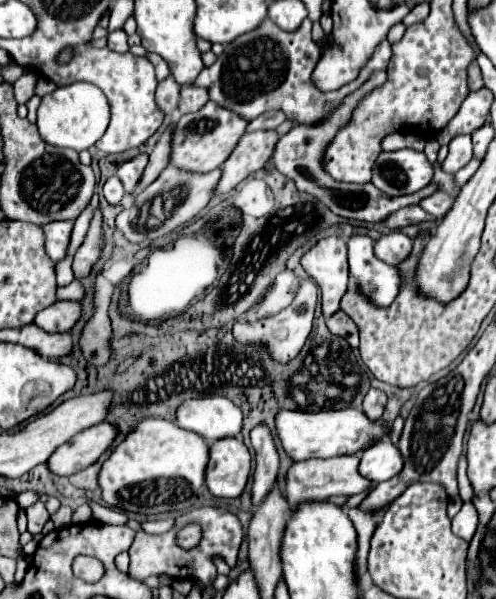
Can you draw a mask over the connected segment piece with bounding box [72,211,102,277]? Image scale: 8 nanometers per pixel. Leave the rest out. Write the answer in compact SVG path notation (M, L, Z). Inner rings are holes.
M100 211L94 213L94 219L90 223L90 229L86 233L86 239L82 243L82 247L78 249L76 257L74 257L74 277L86 277L92 267L94 261L100 255L100 245L102 245L102 229L100 229Z

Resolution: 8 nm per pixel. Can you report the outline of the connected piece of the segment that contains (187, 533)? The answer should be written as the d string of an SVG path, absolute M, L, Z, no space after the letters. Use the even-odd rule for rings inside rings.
M188 525L178 533L178 543L182 547L194 547L200 541L200 527L198 525Z

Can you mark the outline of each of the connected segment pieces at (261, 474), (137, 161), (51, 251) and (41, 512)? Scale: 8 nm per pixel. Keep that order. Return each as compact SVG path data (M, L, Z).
M260 423L250 433L252 447L256 451L256 473L254 473L254 485L252 485L252 503L258 505L264 495L272 489L276 475L278 475L278 451L274 437L266 423Z
M140 153L140 155L136 155L134 159L130 159L128 163L122 163L122 165L118 167L118 173L116 173L116 175L120 177L126 193L132 193L132 191L134 191L136 183L140 181L140 175L142 175L146 163L148 163L148 155L146 155L146 153Z
M56 221L56 223L44 223L44 227L40 227L44 231L46 251L52 261L60 261L64 257L72 225L74 221Z
M38 501L38 503L32 505L32 507L28 507L28 509L26 509L26 515L28 515L28 531L30 531L30 533L40 533L42 527L44 527L44 523L46 523L48 517L50 517L42 501Z

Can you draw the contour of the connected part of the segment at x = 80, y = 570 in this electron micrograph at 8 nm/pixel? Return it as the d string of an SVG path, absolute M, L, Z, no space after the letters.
M78 557L72 567L74 567L74 575L84 579L84 581L88 581L88 583L98 581L102 577L102 573L104 573L102 563L98 563L92 557Z

